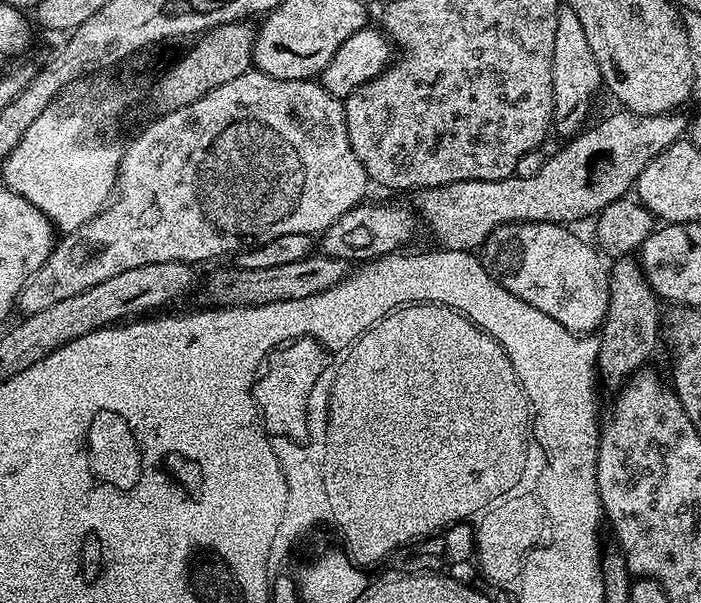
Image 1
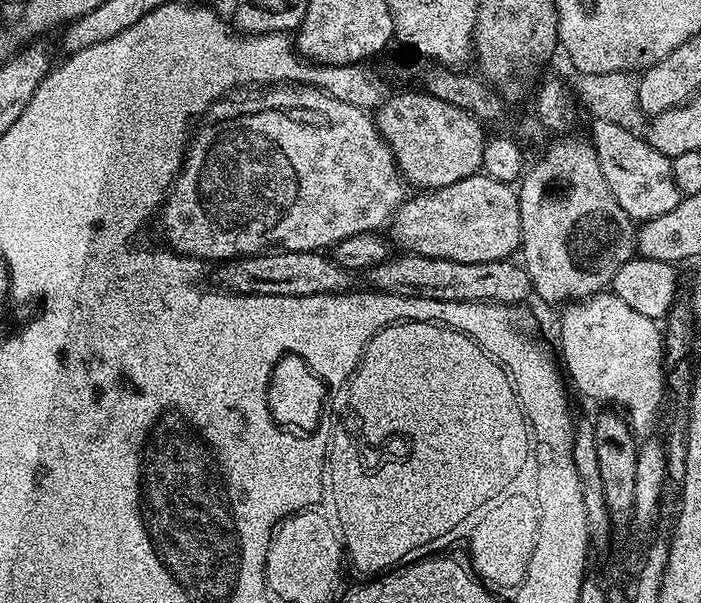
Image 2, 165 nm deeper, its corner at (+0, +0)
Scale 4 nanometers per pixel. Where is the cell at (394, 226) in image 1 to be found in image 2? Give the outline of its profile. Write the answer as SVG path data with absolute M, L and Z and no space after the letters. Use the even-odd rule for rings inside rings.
M477 174L470 178L462 178L462 182L454 182L445 188L433 188L421 191L416 197L405 199L399 210L392 215L390 240L397 249L414 256L430 258L446 258L450 262L494 262L506 260L521 251L522 218L518 202L517 189L506 182L498 182L494 178Z

